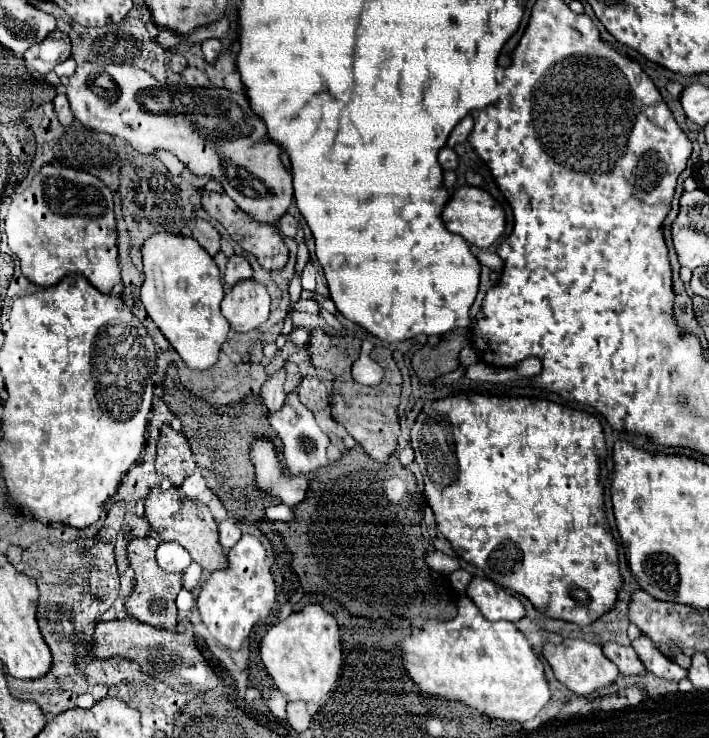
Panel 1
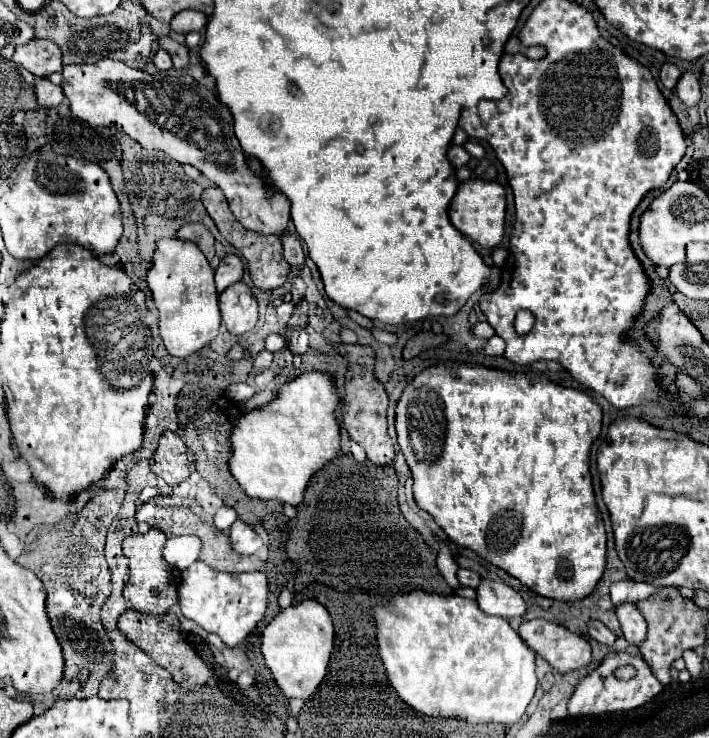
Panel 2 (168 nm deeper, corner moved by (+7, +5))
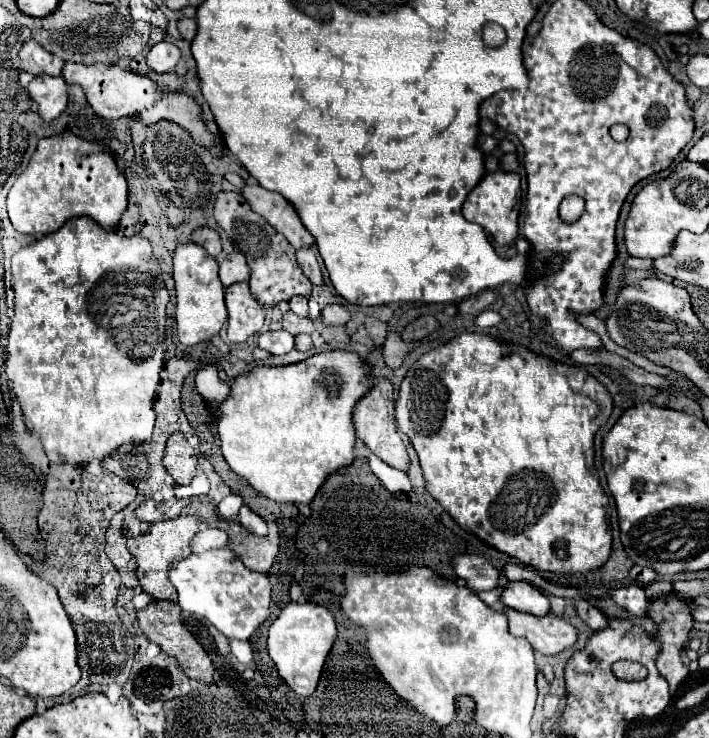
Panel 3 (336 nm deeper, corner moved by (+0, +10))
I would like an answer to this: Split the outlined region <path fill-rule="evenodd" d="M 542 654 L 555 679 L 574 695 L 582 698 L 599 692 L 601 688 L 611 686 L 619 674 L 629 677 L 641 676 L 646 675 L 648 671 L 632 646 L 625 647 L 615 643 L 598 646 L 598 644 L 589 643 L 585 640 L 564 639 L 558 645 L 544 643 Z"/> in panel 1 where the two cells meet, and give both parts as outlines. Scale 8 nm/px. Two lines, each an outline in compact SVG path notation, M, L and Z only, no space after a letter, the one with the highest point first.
M564 639L558 645L544 643L542 654L555 679L577 697L587 698L587 696L599 692L601 688L611 686L620 674L615 664L606 658L602 646L585 640Z
M610 643L602 645L602 647L606 658L615 664L616 668L619 669L619 673L623 674L623 676L646 675L648 670L632 646L625 647Z

